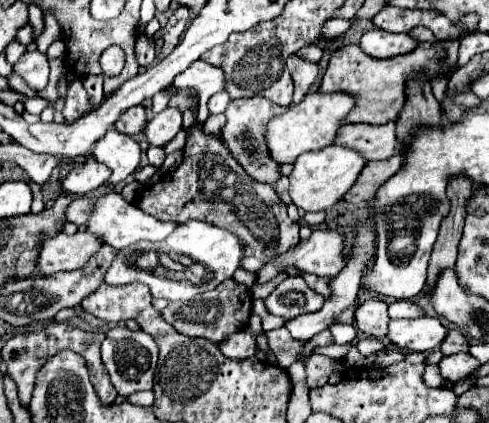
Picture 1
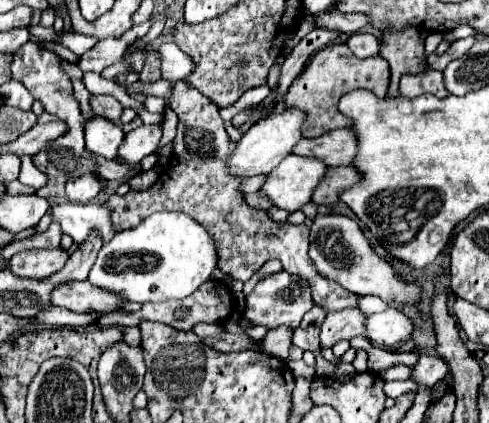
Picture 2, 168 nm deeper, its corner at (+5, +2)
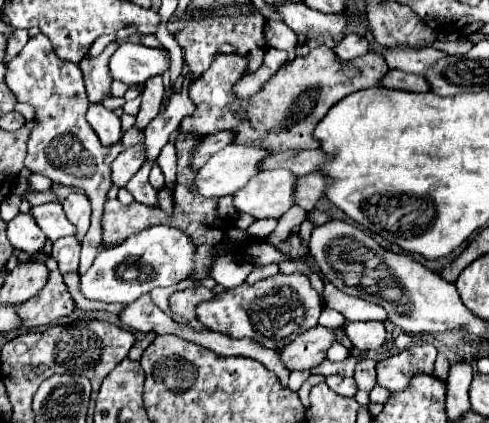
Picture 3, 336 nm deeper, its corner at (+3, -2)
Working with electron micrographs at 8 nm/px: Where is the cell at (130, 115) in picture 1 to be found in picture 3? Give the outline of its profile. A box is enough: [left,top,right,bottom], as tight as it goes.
[80,42,118,104]

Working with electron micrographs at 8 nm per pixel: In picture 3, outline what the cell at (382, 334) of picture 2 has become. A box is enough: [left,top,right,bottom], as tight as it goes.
[346,322,386,352]

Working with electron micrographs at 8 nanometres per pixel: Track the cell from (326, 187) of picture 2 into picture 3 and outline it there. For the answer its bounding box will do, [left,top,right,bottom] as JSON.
[294,172,328,210]

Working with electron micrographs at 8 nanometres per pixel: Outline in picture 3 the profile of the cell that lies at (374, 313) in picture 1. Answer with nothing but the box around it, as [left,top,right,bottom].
[280,326,336,372]

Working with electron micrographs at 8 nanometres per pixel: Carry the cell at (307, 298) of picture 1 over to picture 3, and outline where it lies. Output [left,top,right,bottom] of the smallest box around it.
[196,274,322,348]

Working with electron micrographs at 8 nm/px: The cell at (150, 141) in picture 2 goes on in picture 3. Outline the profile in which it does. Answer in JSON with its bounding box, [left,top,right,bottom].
[112,144,146,188]

